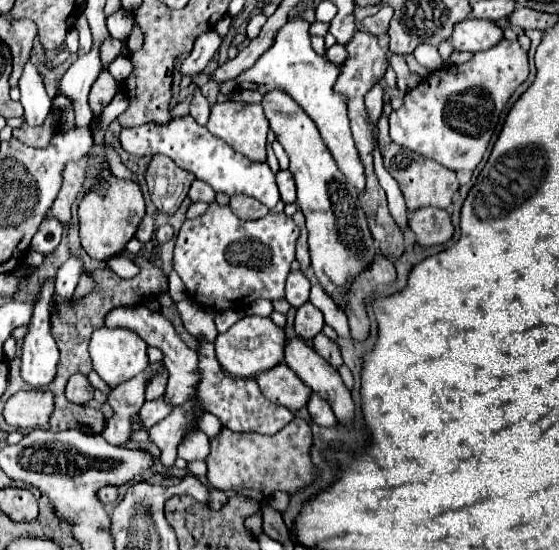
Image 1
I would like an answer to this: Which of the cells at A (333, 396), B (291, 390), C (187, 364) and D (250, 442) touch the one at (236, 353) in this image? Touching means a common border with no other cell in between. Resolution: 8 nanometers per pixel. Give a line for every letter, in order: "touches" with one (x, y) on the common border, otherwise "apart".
A: touches (283, 349)
B: touches (268, 368)
C: apart
D: apart

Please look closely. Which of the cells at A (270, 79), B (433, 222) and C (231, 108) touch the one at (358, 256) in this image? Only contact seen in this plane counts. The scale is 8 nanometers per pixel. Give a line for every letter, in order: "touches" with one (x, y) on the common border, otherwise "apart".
A: touches (319, 134)
B: apart
C: touches (265, 115)

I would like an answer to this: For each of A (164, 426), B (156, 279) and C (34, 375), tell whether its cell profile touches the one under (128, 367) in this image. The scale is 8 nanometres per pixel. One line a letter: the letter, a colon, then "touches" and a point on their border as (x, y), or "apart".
A: apart
B: touches (88, 344)
C: apart

